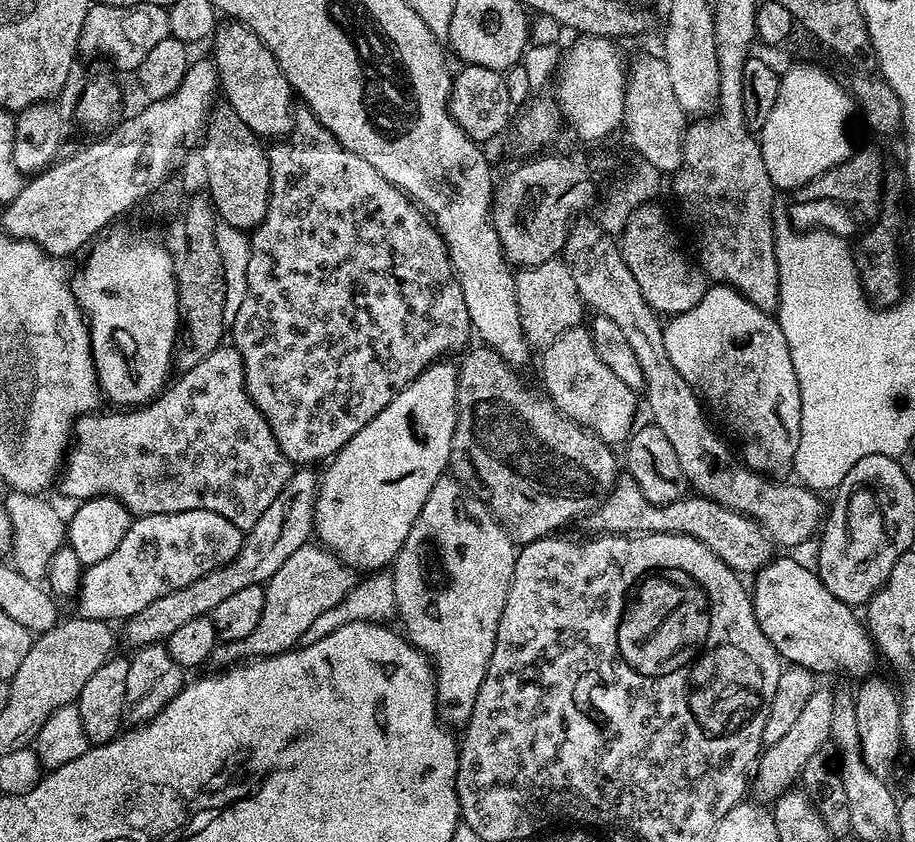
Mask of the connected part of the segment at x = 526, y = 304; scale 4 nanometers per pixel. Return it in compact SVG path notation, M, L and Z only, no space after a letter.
M563 259L544 262L540 267L521 269L516 275L515 293L524 338L531 347L548 347L559 334L583 323L586 305L580 299L574 278Z

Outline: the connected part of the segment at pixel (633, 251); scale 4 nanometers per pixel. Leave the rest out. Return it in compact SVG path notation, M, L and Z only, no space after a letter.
M656 202L640 204L624 223L618 243L623 260L630 267L634 280L652 310L664 316L673 316L693 309L702 300L708 279L699 265L678 248L676 236L663 210Z

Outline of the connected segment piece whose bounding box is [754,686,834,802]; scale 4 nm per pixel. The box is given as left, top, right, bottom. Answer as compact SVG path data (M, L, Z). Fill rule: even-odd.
M824 686L817 687L814 694L806 702L806 707L788 731L778 742L767 745L761 751L759 760L754 765L754 792L755 799L760 802L775 802L778 797L787 792L803 777L806 762L814 758L832 738L830 721L834 714L834 695L827 692Z

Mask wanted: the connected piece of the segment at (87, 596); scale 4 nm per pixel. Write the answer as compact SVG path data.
M186 510L170 514L150 514L136 516L131 521L118 546L102 562L89 564L85 567L84 577L80 579L79 615L86 619L103 620L107 622L127 621L128 617L136 616L138 610L146 610L150 602L157 598L166 598L170 590L182 590L182 586L190 586L198 578L210 574L214 569L228 564L238 554L244 541L244 532L234 522L222 518L222 514L214 514L210 510Z

